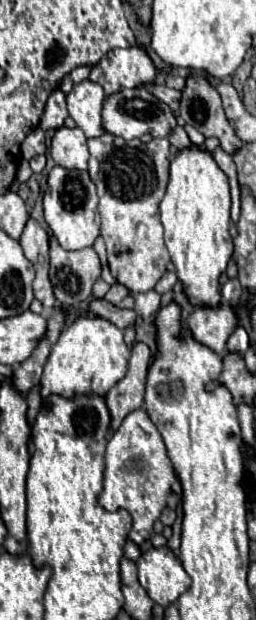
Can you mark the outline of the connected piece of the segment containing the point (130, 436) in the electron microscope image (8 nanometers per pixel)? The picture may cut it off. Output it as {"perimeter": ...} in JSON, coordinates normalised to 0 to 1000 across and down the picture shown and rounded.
{"perimeter":[[[535,660],[512,663],[473,689],[426,705],[410,727],[410,769],[402,769],[402,795],[387,798],[387,815],[418,824],[496,821],[520,834],[520,850],[504,856],[504,869],[551,879],[582,869],[598,856],[598,844],[621,837],[645,821],[652,798],[668,795],[668,782],[684,776],[676,750],[652,737],[637,708],[582,676],[574,663]]]}

